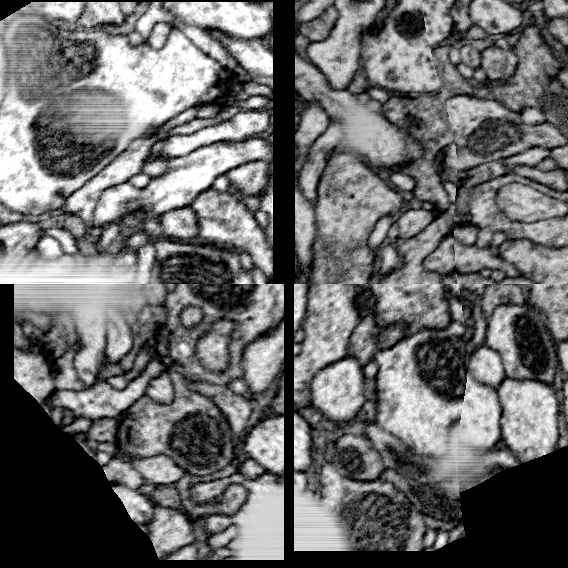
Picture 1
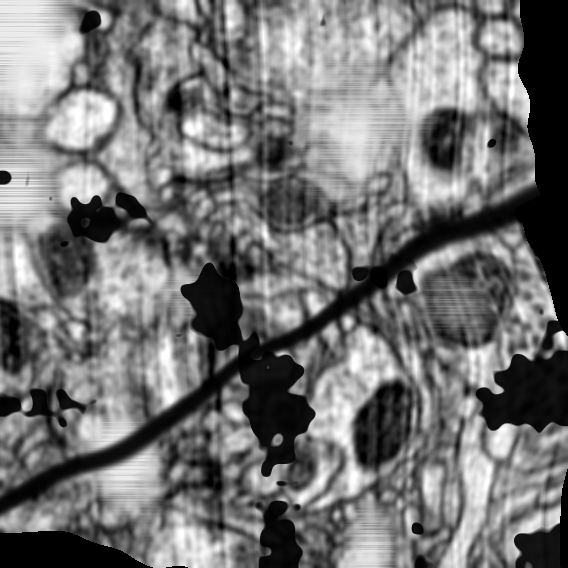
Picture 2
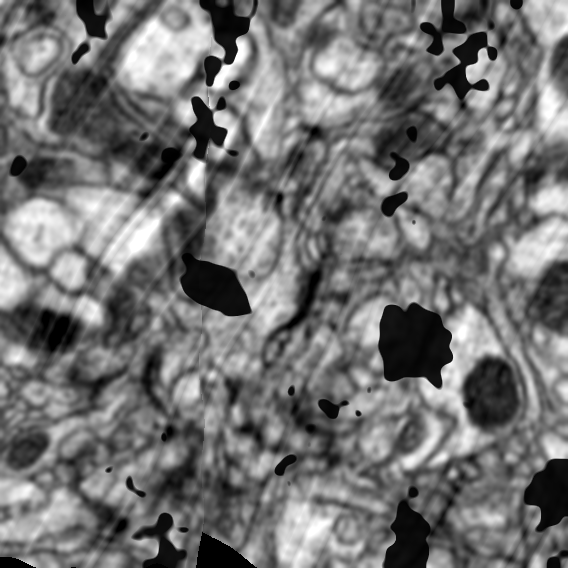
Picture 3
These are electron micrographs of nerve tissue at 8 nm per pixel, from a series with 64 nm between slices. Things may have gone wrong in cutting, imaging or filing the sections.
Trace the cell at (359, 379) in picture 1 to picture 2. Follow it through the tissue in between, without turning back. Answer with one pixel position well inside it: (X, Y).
(78, 185)

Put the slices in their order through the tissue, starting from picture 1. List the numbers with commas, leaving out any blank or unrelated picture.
1, 3, 2

